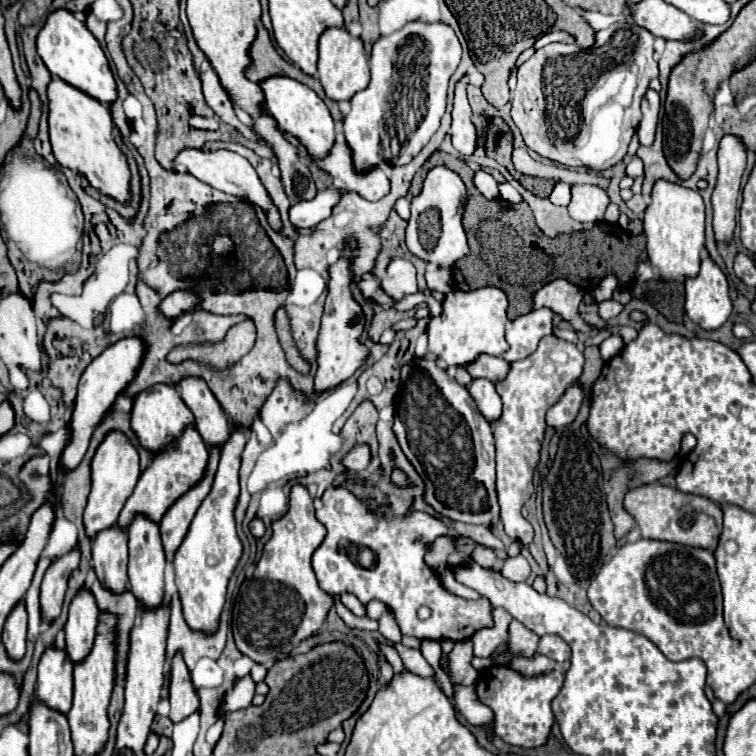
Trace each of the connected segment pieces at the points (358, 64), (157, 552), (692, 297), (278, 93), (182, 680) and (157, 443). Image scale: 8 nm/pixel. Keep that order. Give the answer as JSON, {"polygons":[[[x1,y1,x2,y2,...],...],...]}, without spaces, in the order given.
{"polygons":[[[343,26,327,28,319,38,319,62,317,76,325,88,325,94,333,100,351,100,355,92,363,90,369,84,369,64,361,38,351,36]],[[135,516,133,524,129,524,129,588,137,596,139,604,145,604,149,608,159,606,165,596,165,582,163,582,163,570,165,570,165,554,161,544,161,532,159,524,153,524,147,516]],[[707,256,693,280,685,280,687,316,705,330,719,328,731,314,729,282,723,270]],[[269,76,269,80,261,82,261,90,265,92,265,104,277,124,291,136,299,138,313,158,323,158,335,142,335,122,325,102,311,88,305,88,305,84,287,76]],[[181,652,173,656,169,666,171,666,169,668,169,702,171,702,169,718,173,722,179,722,199,708,199,696,197,696,197,690,193,688,193,682]],[[155,384,153,388,147,388,135,396,131,410,131,428,147,450,161,452,173,438,183,432,185,426,193,426,193,412,189,412,187,404,181,400,173,384]]]}

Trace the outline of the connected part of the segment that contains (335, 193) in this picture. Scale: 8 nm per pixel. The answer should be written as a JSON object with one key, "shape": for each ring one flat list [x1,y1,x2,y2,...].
{"shape":[[327,188,319,192,313,200,301,200,297,204,289,206,289,220,291,224,301,230,301,228,315,228,321,220,325,220,331,214,331,208,339,202,341,190,337,188]]}

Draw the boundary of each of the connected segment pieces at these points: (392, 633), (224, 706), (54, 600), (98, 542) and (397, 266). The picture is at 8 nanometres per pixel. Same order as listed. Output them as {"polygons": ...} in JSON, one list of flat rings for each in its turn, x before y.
{"polygons":[[[385,612,379,618,379,632,389,640,389,642,399,642,401,640,401,630,395,622,395,616,391,612]],[[249,676,235,680,233,688,221,696,221,714,243,710,251,706,253,696,255,696,255,682]],[[75,546,67,554,55,558,47,568,41,584,41,612,47,620,53,620,59,616,63,606,63,596,67,590,67,578,77,568,79,558,81,558,81,552]],[[105,528,91,540,93,570,97,578,115,592,127,588,127,534,121,528]],[[403,258,391,260,391,264,387,266,387,272,381,280,381,288,395,302,403,300,409,294,415,294,417,292,415,266]]]}

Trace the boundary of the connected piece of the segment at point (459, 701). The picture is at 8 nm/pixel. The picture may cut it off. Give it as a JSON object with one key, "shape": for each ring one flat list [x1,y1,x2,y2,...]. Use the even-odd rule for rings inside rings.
{"shape":[[453,684,453,704,455,708,465,716,465,720,473,726,481,726,489,730,489,740,493,740,491,722,493,722,493,710,481,700,477,700,477,690,473,686]]}

